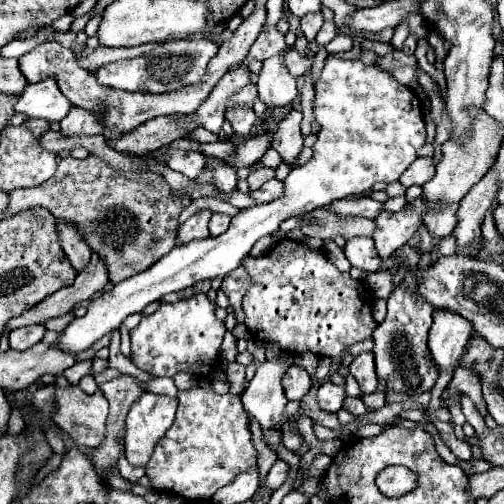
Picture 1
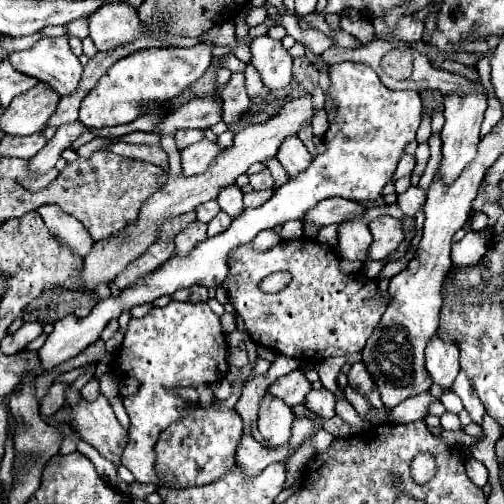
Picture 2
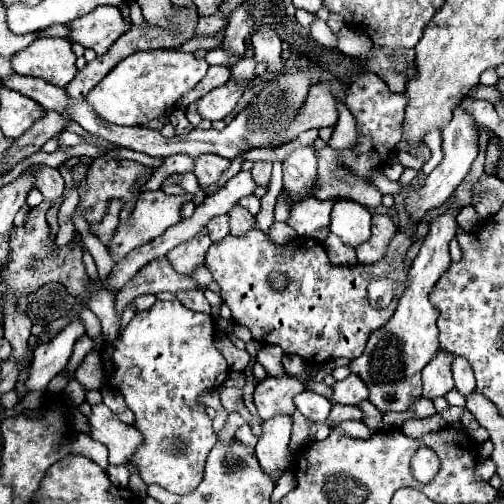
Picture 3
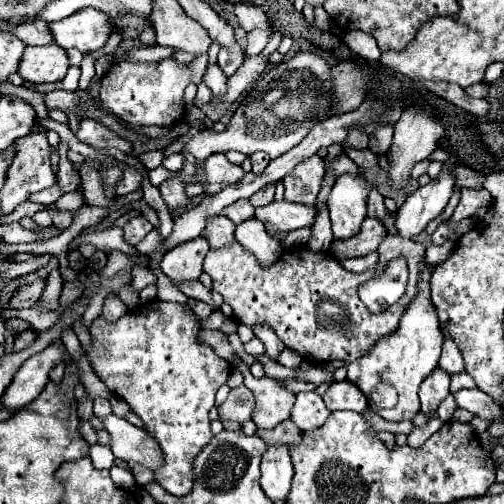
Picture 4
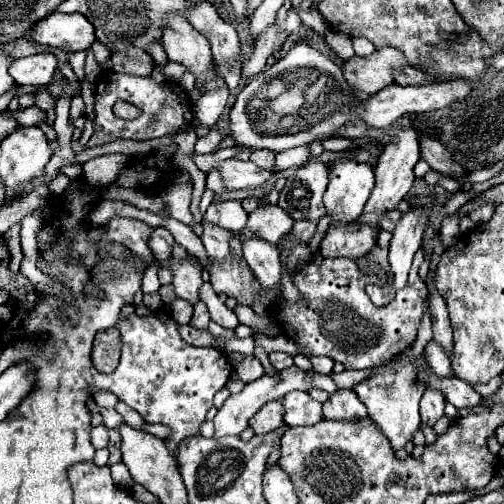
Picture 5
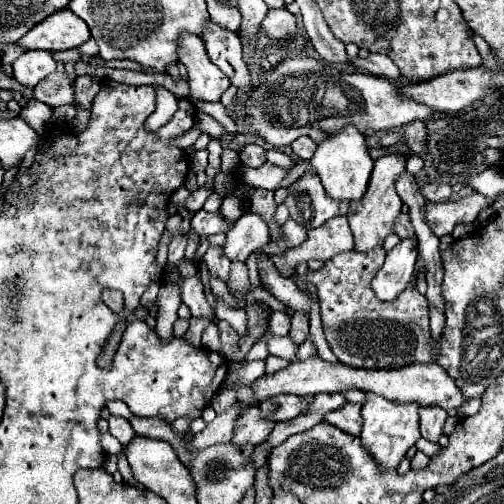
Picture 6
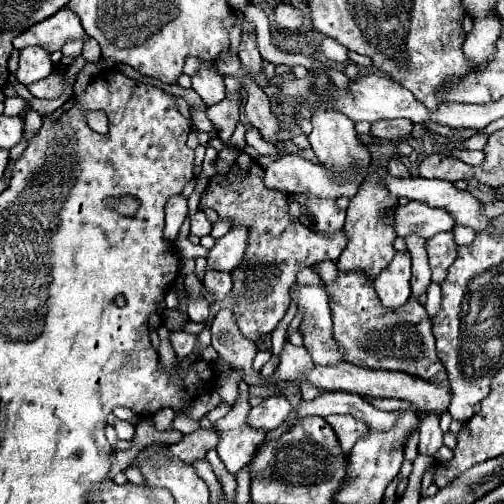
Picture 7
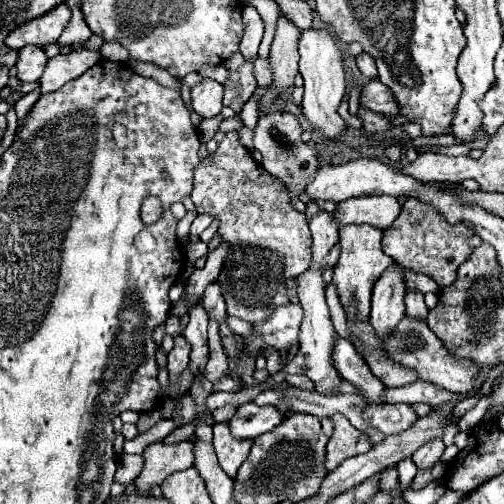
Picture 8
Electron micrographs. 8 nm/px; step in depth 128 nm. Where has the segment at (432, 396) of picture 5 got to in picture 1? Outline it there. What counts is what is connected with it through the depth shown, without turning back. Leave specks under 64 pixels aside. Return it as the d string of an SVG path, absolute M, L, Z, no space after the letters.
M436 310L434 324L428 334L428 350L438 372L454 372L468 344L472 324L456 312Z

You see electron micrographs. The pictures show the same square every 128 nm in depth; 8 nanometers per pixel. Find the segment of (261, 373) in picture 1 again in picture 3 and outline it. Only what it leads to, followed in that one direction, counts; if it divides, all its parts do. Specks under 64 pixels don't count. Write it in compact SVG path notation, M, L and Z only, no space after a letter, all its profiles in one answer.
M278 416L276 420L266 420L262 424L264 432L256 444L256 458L262 470L272 478L278 480L290 468L290 430L292 418Z

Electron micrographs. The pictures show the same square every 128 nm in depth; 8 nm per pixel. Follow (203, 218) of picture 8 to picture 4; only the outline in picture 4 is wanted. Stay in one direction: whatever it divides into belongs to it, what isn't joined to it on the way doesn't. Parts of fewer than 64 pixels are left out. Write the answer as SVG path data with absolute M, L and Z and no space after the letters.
M242 198L242 200L236 200L236 204L230 204L228 208L224 208L222 216L230 218L234 224L240 224L242 220L254 218L254 208L250 206L250 202L246 198Z

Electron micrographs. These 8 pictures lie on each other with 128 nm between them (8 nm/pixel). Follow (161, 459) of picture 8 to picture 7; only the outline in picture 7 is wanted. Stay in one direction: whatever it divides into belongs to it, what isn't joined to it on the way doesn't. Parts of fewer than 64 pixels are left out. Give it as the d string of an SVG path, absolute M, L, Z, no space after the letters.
M196 430L192 434L186 434L182 442L168 446L166 456L168 458L178 458L184 464L192 464L196 460L202 460L204 454L212 448L216 448L218 436L216 430Z

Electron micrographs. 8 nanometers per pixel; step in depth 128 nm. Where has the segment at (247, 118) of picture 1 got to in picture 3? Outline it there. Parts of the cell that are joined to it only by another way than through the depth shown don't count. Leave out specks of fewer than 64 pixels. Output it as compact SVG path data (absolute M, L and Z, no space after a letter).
M244 56L236 66L232 66L232 78L236 82L242 82L242 84L248 84L252 78L254 78L254 68L256 68L256 60L254 56Z

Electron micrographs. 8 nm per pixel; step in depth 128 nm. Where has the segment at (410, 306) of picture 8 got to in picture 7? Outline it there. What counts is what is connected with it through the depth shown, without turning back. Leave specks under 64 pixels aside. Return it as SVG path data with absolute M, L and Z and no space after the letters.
M406 236L404 238L412 256L412 298L420 298L430 280L430 266L428 266L428 258L426 258L426 250L424 250L424 240L418 236Z

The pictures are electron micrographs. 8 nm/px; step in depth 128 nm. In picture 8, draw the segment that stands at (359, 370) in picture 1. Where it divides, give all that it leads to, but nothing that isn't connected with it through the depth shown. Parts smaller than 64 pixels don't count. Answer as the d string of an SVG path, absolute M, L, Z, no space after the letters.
M332 416L332 422L334 422L334 434L326 446L326 460L324 460L328 472L332 472L346 458L364 454L372 448L372 444L368 444L368 436L362 436L362 432L356 430L348 420L344 420L344 416Z

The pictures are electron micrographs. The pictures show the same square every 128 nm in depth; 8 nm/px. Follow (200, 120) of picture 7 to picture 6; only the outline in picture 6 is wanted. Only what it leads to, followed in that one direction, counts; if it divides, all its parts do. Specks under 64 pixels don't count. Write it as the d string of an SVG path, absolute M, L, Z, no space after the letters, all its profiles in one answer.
M210 138L206 150L210 152L210 164L206 168L206 174L208 174L208 182L206 182L206 188L212 190L212 182L214 182L214 176L216 176L216 170L220 168L220 154L222 154L222 146L220 146L220 140L218 138Z

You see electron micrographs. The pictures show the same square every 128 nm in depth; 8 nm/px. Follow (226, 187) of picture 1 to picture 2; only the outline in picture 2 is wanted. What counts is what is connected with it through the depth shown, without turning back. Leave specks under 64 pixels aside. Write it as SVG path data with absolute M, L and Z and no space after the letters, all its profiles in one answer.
M234 184L228 186L228 188L222 188L222 192L218 194L216 202L220 204L220 208L230 214L232 218L236 218L242 210L244 210L244 204L242 204L242 190L236 188Z

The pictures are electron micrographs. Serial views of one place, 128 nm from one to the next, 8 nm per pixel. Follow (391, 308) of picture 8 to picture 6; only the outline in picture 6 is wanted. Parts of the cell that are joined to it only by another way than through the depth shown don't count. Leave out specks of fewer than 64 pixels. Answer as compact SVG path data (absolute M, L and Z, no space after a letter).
M402 240L396 248L386 254L386 262L382 270L378 270L372 280L372 290L380 300L394 300L412 280L416 262L416 242Z

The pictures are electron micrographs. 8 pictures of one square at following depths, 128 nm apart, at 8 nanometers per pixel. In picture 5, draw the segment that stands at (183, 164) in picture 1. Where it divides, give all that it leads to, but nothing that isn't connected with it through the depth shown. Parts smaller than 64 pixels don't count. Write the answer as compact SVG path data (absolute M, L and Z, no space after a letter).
M236 158L224 160L218 166L218 170L220 170L228 190L242 190L242 188L250 188L250 186L262 186L274 176L272 170L262 170L252 162L242 162L242 160L236 160Z

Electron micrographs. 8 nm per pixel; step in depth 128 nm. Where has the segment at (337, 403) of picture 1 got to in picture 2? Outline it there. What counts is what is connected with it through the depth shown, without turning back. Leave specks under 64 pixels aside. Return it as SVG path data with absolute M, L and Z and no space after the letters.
M320 388L320 390L310 390L306 400L304 400L304 406L314 412L316 416L320 418L332 418L336 412L334 412L334 394L326 388Z

